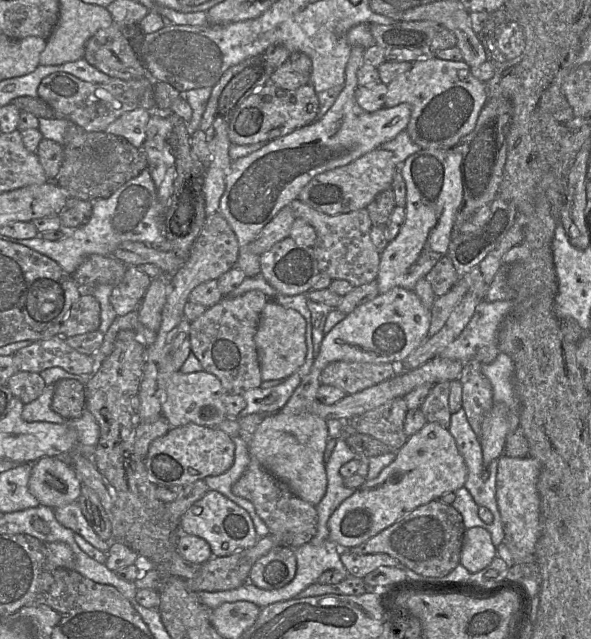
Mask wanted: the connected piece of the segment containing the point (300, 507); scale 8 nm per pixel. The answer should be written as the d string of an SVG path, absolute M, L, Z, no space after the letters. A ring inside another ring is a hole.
M250 457L246 470L233 484L232 492L254 505L256 513L267 525L270 534L282 540L284 546L296 549L310 542L316 534L316 507L296 496L284 482L268 472L256 459Z

